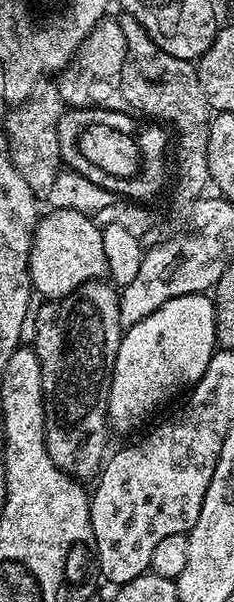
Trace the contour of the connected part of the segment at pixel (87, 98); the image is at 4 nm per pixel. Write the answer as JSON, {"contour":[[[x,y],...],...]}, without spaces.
{"contour":[[[104,19],[80,46],[72,64],[58,76],[59,83],[55,85],[55,89],[60,100],[66,106],[69,104],[73,107],[93,107],[109,104],[123,109],[125,104],[118,84],[125,53],[125,36],[118,20]]]}

